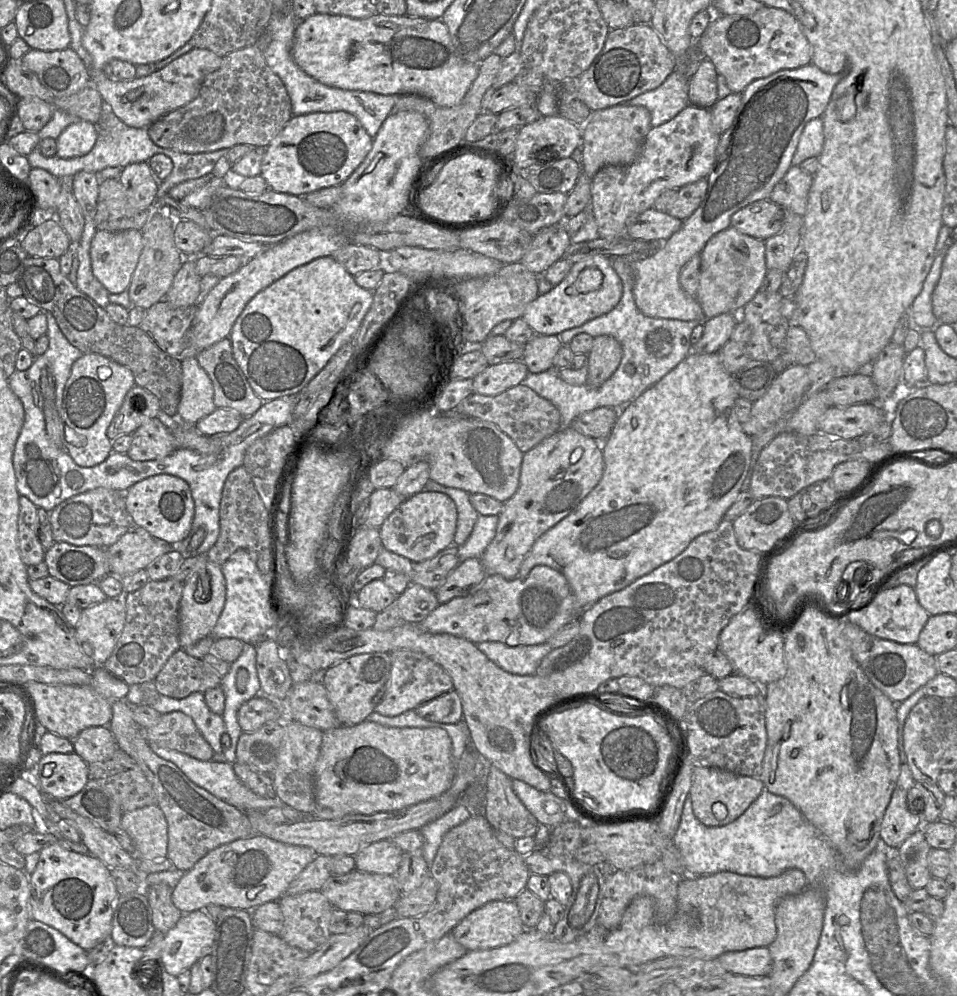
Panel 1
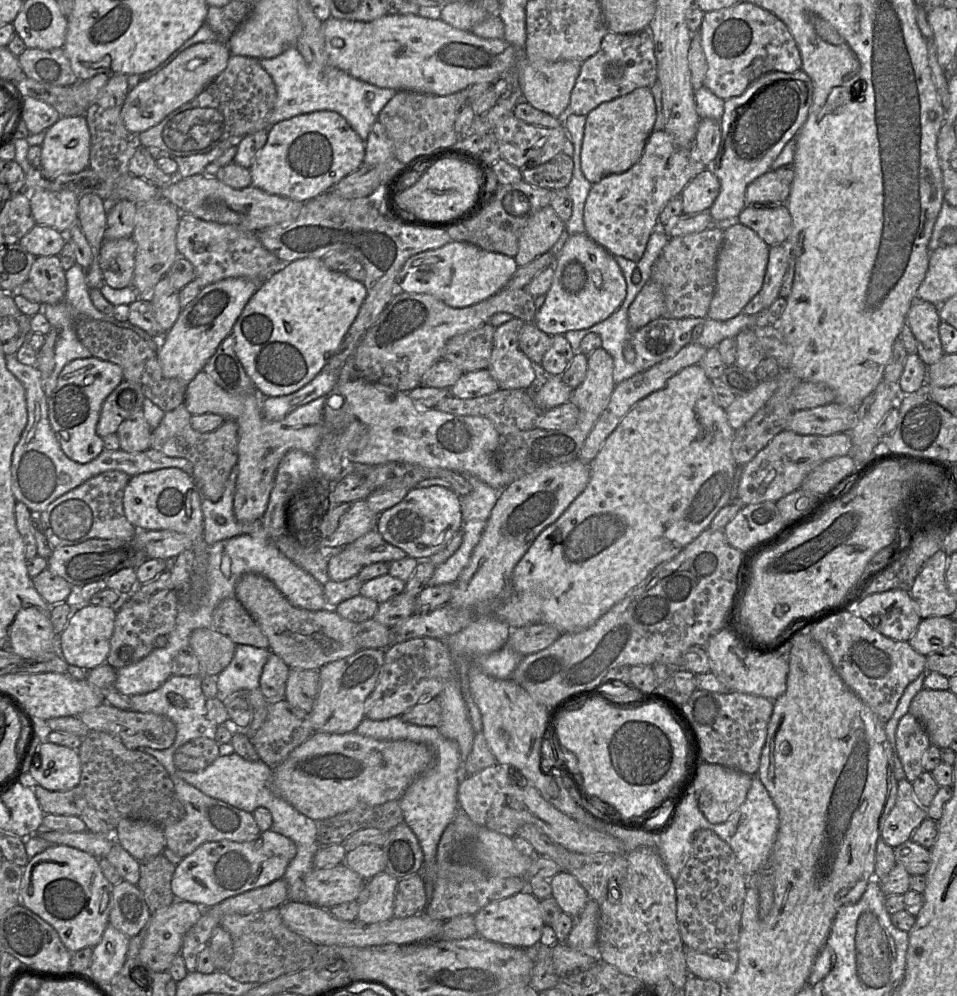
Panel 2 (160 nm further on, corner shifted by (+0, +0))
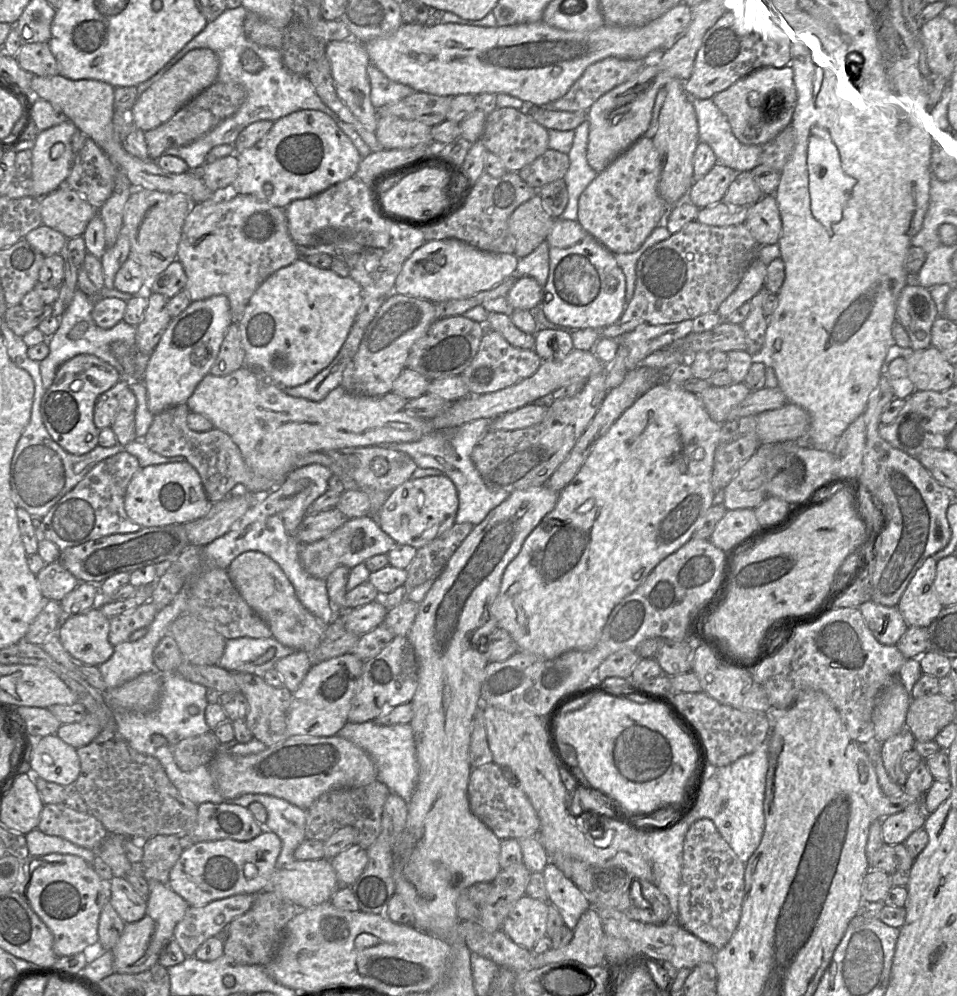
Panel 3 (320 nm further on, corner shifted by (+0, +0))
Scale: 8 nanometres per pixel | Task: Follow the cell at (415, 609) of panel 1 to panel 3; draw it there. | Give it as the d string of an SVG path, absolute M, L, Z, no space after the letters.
M381 599L349 610L343 610L346 629L358 636L365 634L384 622L388 609Z

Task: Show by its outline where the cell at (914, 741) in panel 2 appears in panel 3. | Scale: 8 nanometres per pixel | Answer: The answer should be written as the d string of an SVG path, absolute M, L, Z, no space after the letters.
M906 727L899 733L889 737L882 745L882 762L890 779L904 786L909 774L903 771L901 761L903 755L913 750L915 737Z

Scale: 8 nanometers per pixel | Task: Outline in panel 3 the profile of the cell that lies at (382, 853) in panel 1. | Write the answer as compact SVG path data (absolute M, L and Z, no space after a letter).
M354 844L330 859L340 886L351 886L364 871L368 856L366 849Z

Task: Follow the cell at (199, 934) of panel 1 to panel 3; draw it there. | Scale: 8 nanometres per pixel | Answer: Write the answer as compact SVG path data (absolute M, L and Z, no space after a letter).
M147 880L147 882L149 894L144 917L136 922L125 923L123 933L112 949L114 973L137 974L158 963L163 947L174 937L174 929L189 907L189 904L174 892L169 884L156 880Z

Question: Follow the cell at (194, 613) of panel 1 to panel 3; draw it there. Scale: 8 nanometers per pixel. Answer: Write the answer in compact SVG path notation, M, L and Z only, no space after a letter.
M187 461L140 468L124 496L126 514L142 528L192 522L204 517L211 505L199 474Z

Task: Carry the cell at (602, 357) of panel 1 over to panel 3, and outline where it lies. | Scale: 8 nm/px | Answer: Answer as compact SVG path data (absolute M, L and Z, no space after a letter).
M605 370L586 380L581 392L570 398L553 400L541 422L517 430L489 430L474 446L471 460L486 487L493 491L515 490L545 485L567 458L588 427L607 395Z

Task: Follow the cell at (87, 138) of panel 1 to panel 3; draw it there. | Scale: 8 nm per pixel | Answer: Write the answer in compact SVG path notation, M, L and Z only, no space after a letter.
M67 119L36 136L30 175L33 197L40 199L65 185L73 165L71 139L76 131L75 124Z

